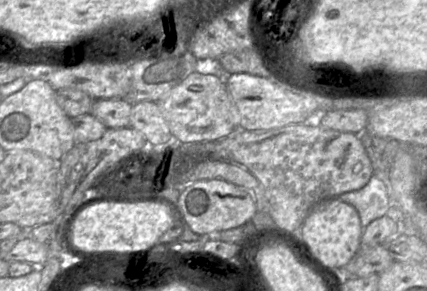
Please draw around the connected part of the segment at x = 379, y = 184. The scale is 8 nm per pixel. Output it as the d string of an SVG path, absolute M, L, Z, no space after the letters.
M375 175L363 188L343 193L338 198L357 210L363 228L385 216L389 209L387 186Z

